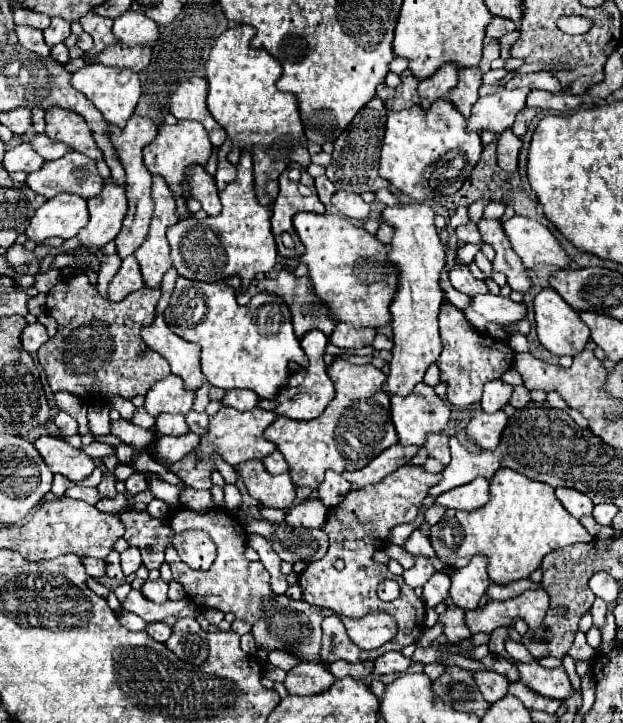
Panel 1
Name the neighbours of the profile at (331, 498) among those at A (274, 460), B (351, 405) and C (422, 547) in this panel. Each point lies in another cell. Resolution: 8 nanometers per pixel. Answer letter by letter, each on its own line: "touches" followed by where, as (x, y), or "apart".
A: apart
B: touches (324, 476)
C: apart

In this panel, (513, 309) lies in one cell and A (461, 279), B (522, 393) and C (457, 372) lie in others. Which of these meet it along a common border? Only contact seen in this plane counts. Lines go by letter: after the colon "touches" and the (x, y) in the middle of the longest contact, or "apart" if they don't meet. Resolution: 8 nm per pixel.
A: touches (479, 293)
B: apart
C: touches (470, 323)

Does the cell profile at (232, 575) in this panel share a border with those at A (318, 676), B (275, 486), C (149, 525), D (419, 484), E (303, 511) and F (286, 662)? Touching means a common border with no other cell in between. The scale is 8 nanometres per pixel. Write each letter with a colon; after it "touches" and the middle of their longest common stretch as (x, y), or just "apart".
A: touches (311, 661)
B: apart
C: touches (169, 526)
D: touches (319, 605)
E: apart
F: touches (286, 652)

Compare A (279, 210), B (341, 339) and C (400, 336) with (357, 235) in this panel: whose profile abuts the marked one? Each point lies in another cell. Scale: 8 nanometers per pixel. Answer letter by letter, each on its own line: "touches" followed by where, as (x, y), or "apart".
A: touches (308, 211)
B: touches (356, 325)
C: touches (396, 282)

